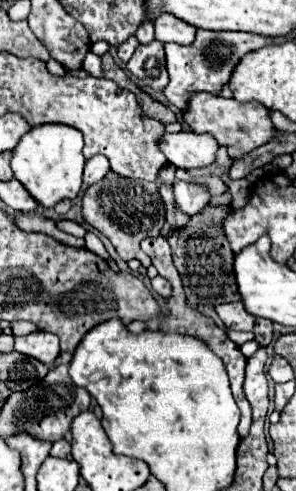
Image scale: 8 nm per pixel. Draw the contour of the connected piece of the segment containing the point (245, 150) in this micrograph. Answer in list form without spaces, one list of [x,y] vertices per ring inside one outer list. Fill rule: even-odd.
[[[206,92],[192,94],[182,118],[194,132],[210,132],[218,144],[230,150],[232,158],[244,158],[254,148],[266,144],[274,132],[268,108],[260,106],[260,102],[236,102],[234,98],[222,98]]]

